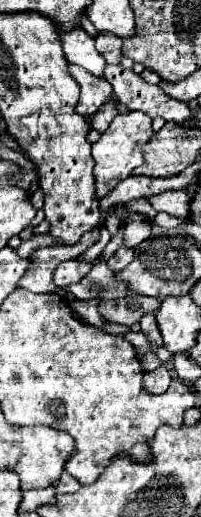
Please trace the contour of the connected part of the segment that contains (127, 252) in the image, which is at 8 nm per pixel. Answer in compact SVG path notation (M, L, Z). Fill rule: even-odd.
M122 244L122 246L116 250L116 254L108 260L108 266L110 266L114 272L120 272L124 266L130 264L130 260L132 260L132 248L128 248L128 246Z

